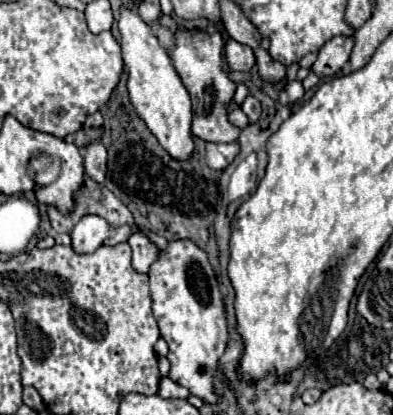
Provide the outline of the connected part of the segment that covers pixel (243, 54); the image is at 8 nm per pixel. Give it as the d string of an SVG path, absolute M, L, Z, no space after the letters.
M229 41L225 45L225 59L231 71L249 71L255 65L255 55L251 47L241 45L237 41Z

